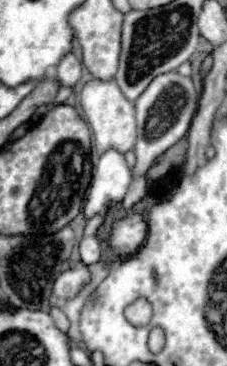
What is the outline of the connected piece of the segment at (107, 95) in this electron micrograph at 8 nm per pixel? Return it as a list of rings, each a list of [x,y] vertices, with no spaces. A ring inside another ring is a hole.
[[[99,79],[89,81],[81,91],[81,107],[87,115],[87,123],[93,129],[95,149],[99,151],[99,155],[109,151],[109,147],[121,151],[123,155],[127,151],[133,151],[135,139],[137,139],[135,137],[135,107],[133,103],[125,99],[125,95],[121,95],[121,89],[117,87],[115,81],[99,81]]]

